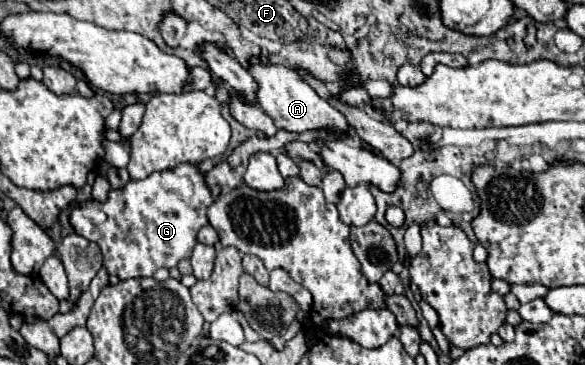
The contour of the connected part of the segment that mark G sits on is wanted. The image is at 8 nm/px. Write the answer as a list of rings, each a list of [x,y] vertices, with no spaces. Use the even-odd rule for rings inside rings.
[[[179,164],[173,170],[155,172],[143,180],[130,180],[123,190],[109,192],[109,200],[99,204],[95,200],[85,202],[83,206],[71,212],[71,224],[77,234],[87,240],[93,240],[103,250],[103,266],[109,274],[119,278],[139,278],[153,276],[157,268],[173,268],[179,260],[189,258],[193,246],[197,244],[197,232],[207,224],[207,208],[213,204],[213,196],[205,186],[203,174],[199,174],[193,164]]]

